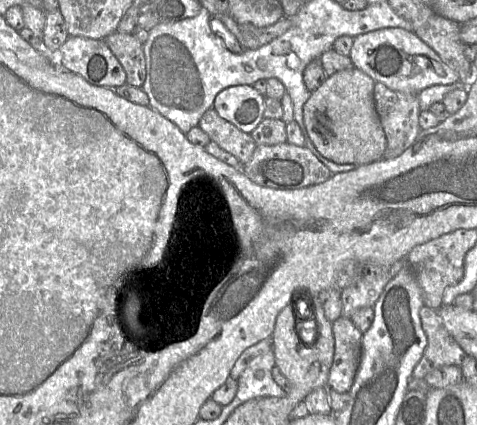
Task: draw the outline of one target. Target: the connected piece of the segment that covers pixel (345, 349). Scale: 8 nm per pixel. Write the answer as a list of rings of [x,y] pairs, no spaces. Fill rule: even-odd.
[[[343,316],[332,323],[334,357],[327,388],[338,393],[349,393],[357,373],[363,334],[351,319]]]

